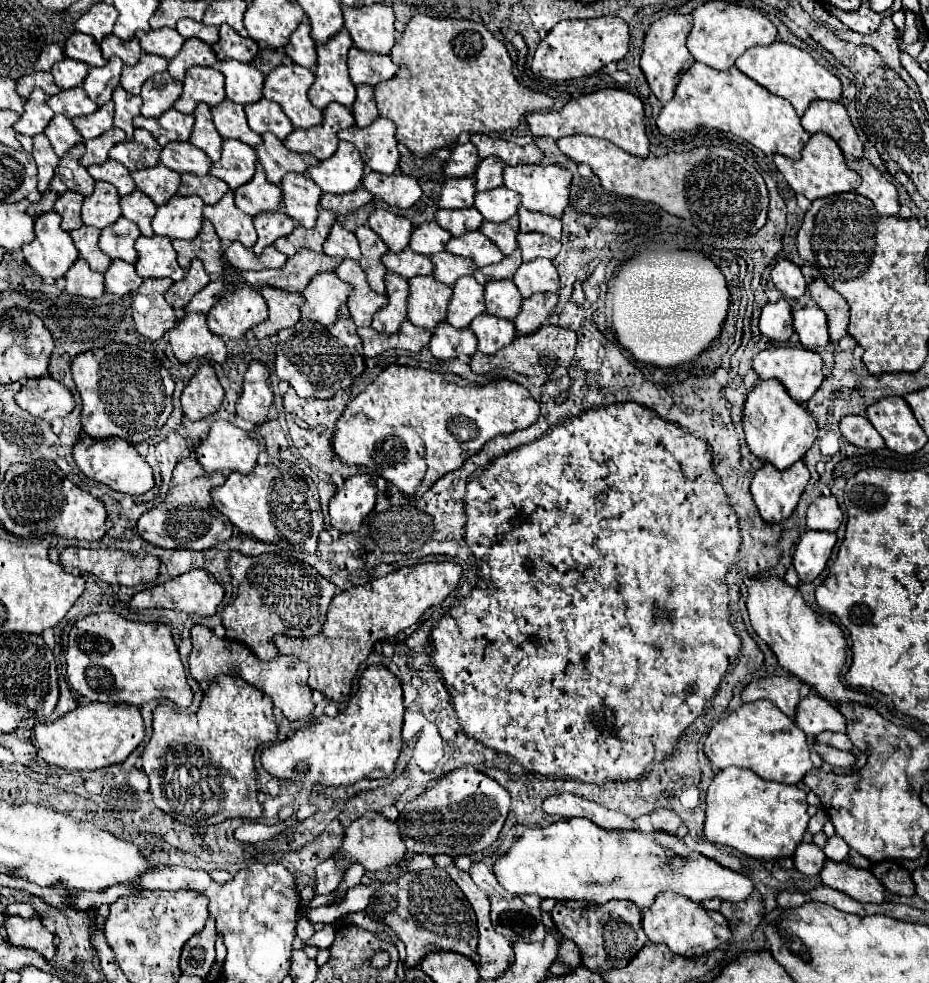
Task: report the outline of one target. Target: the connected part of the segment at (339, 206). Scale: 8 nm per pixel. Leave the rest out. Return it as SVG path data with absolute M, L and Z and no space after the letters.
M358 187L354 193L346 193L346 195L326 193L326 195L322 195L320 205L322 205L322 209L334 211L336 215L346 215L346 213L350 213L350 211L354 211L370 201L372 201L372 193L366 193L366 189Z

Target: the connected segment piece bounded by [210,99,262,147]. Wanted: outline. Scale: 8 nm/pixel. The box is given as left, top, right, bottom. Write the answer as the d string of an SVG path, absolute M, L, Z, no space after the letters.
M224 99L222 103L210 107L210 111L212 111L212 117L214 117L216 129L224 139L228 139L228 137L230 139L240 139L250 147L254 147L262 141L260 135L248 127L242 105Z

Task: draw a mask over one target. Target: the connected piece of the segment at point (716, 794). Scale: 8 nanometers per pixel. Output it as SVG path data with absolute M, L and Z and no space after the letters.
M728 767L716 773L706 791L704 835L710 843L732 847L758 861L792 857L808 825L806 793L796 785L766 781L750 769Z

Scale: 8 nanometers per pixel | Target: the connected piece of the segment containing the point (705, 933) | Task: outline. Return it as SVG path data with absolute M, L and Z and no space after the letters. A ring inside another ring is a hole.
M672 891L660 893L654 903L642 911L642 929L652 943L664 943L672 953L684 957L704 955L726 943L732 935L728 919L720 911L708 911L702 907L702 903L696 903Z

